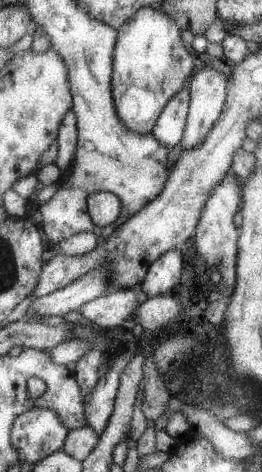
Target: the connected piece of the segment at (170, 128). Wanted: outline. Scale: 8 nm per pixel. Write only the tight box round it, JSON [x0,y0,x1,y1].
[152,88,189,148]

